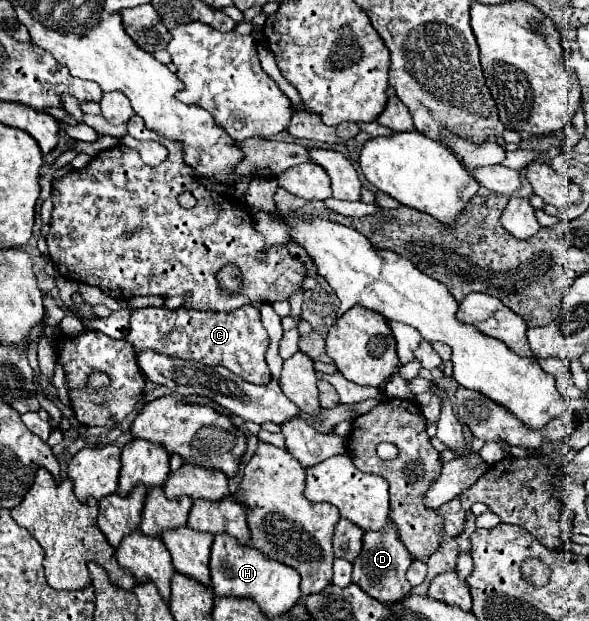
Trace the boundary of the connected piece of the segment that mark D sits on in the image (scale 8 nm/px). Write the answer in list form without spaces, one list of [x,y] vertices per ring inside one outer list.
[[[390,523],[382,531],[368,531],[368,533],[364,533],[362,553],[354,561],[354,569],[352,569],[352,583],[358,585],[364,593],[368,593],[370,597],[378,599],[384,605],[398,603],[412,589],[412,585],[406,581],[406,571],[408,571],[410,563],[412,563],[412,557],[404,549],[402,541],[398,539],[396,525]]]

